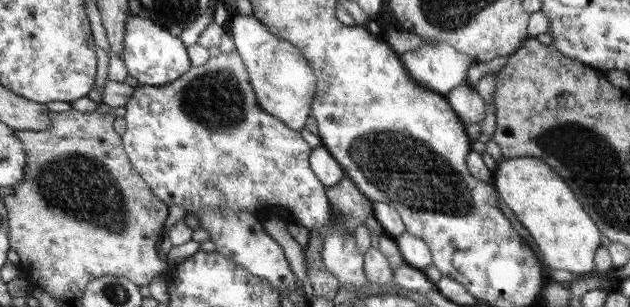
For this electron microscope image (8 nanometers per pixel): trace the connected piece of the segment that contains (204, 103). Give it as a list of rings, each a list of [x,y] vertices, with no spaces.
[[[235,48],[231,52],[222,52],[216,57],[209,59],[200,67],[191,67],[190,71],[179,77],[179,80],[172,84],[164,86],[140,86],[138,85],[132,94],[132,98],[126,104],[126,132],[124,133],[124,146],[127,149],[128,158],[135,170],[139,171],[140,177],[144,178],[151,189],[161,197],[169,206],[178,205],[186,210],[196,211],[197,209],[232,209],[240,211],[249,211],[250,213],[259,213],[276,209],[284,217],[294,217],[296,224],[305,226],[306,229],[318,229],[320,237],[324,238],[322,261],[339,281],[339,285],[346,285],[351,290],[353,287],[360,287],[369,283],[364,275],[364,254],[356,248],[354,233],[348,230],[338,230],[338,224],[330,216],[330,204],[326,195],[327,186],[323,184],[311,169],[310,155],[313,151],[309,148],[307,141],[301,137],[298,130],[292,130],[287,127],[280,119],[270,115],[266,110],[261,109],[256,100],[254,87],[250,84],[249,73],[245,68],[243,58]]]

